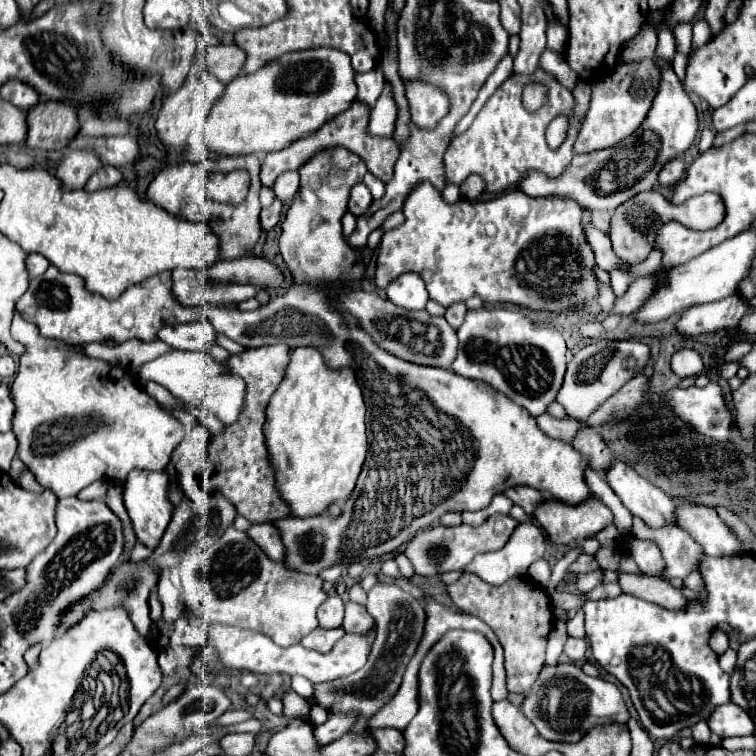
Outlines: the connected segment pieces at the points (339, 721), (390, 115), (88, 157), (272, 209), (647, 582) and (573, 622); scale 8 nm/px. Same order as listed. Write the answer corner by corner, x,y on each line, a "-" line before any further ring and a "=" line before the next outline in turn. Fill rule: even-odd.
331,714
323,726
315,728
315,736
317,736
317,740
321,744
323,742
327,744
327,742
331,742
331,740
341,738
343,734
347,734
349,728
357,722
357,718
359,716
355,716
355,714
=
385,80
385,88
379,96
379,102
371,110
369,134
383,136
383,138
393,138
395,120
397,120
397,104
395,104
395,98
393,98
391,84
=
67,150
65,158
57,166
57,178
71,190
83,188
95,170
99,170
103,162
93,150
=
275,200
269,208
261,210
259,220
261,220
263,230
271,230
279,222
279,212
281,212
281,200
=
619,570
619,586
625,594
643,598
647,602
655,602
665,608
683,608
685,598
681,596
681,590
675,590
667,580
661,578
649,578
643,574
627,574
=
577,610
577,614
571,620
567,620
567,634
575,636
575,638
585,638
583,622
585,622
585,614
583,614
583,610

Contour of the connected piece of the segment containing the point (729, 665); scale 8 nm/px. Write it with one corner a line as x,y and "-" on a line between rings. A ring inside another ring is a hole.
729,648
725,654
721,654
721,656
719,656
719,664
721,664
721,668
723,668
727,674
731,674
731,672
733,672
735,662
737,662
737,652
735,652
733,648

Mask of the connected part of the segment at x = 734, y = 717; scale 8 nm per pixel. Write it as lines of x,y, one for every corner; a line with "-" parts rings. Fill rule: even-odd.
727,702
723,706
717,706
711,712
711,718
707,720
713,734
727,738
727,736
747,736
755,732
755,724
751,722
749,714
735,706
733,702

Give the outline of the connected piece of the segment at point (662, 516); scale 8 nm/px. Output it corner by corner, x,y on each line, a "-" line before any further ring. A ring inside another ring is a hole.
615,462
615,466
607,470
605,480
623,500
623,504
631,510
631,514
643,518
647,526
659,528
659,526
677,524
675,498
663,492
661,488
657,488
655,484
647,482
625,462

